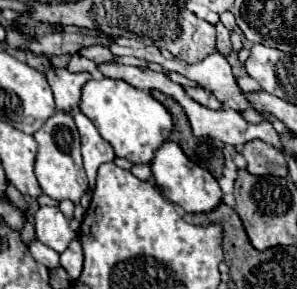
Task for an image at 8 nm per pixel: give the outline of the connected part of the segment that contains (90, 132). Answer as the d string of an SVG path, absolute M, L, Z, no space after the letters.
M76 111L74 113L74 123L78 127L80 133L80 141L82 141L82 159L84 159L84 169L90 181L90 187L94 187L96 183L96 171L102 163L108 163L114 159L114 149L108 141L104 141L98 133L98 129L92 125L92 121L82 113Z

